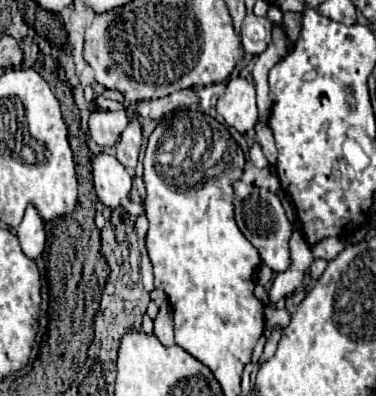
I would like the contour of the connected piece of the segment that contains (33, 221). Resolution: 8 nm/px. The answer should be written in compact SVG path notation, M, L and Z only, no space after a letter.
M33 206L27 208L23 222L17 226L17 238L27 258L35 260L37 256L41 256L45 248L45 228L43 228L43 220L39 218Z

